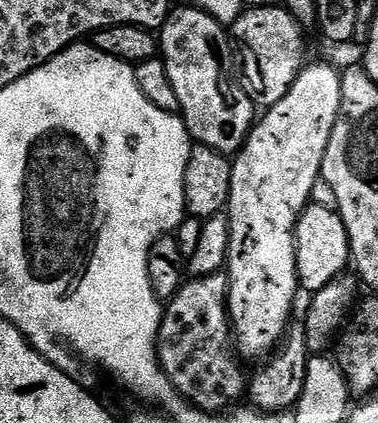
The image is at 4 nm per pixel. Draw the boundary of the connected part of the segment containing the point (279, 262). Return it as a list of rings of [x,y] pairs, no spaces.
[[[316,63],[305,66],[300,72],[300,76],[294,81],[294,85],[290,85],[290,93],[286,93],[286,97],[282,97],[282,101],[278,101],[273,107],[267,108],[263,112],[264,115],[255,120],[248,140],[245,141],[243,147],[240,148],[235,156],[232,164],[232,184],[230,185],[230,197],[226,214],[228,216],[228,224],[230,225],[230,249],[228,250],[228,262],[226,264],[226,274],[228,277],[228,318],[234,332],[234,346],[245,360],[257,359],[263,360],[279,344],[284,338],[290,320],[293,318],[292,306],[296,303],[296,295],[300,291],[300,282],[298,281],[298,273],[296,272],[296,223],[300,220],[300,215],[308,206],[313,198],[312,190],[315,189],[316,183],[321,182],[320,166],[324,160],[324,154],[328,148],[330,141],[330,133],[334,129],[334,121],[338,117],[338,109],[342,105],[342,81],[340,80],[341,72],[335,71],[328,63]]]

